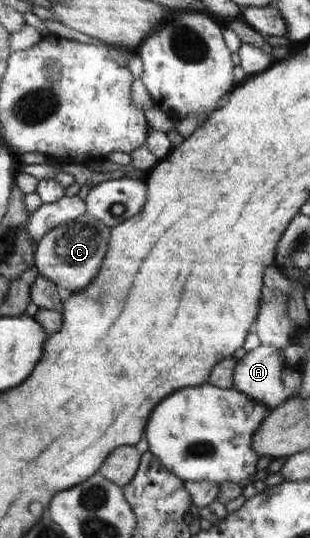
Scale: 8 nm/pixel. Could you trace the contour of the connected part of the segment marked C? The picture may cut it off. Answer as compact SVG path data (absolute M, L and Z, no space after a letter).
M86 214L46 233L44 238L35 243L35 266L38 274L72 293L84 289L99 273L109 247L111 230L111 227L103 225L97 218Z

